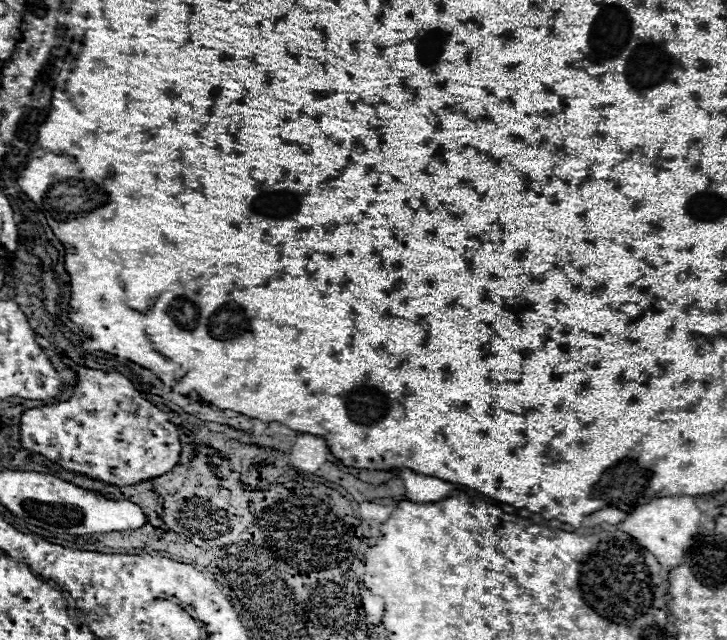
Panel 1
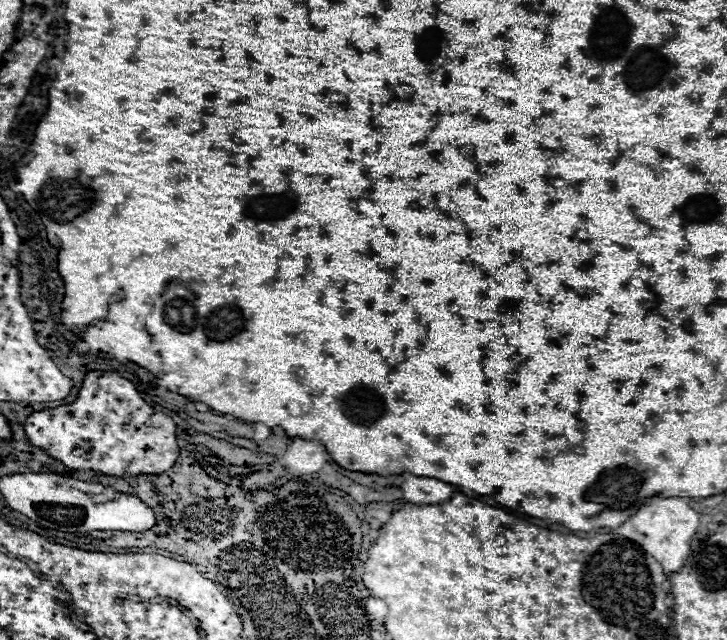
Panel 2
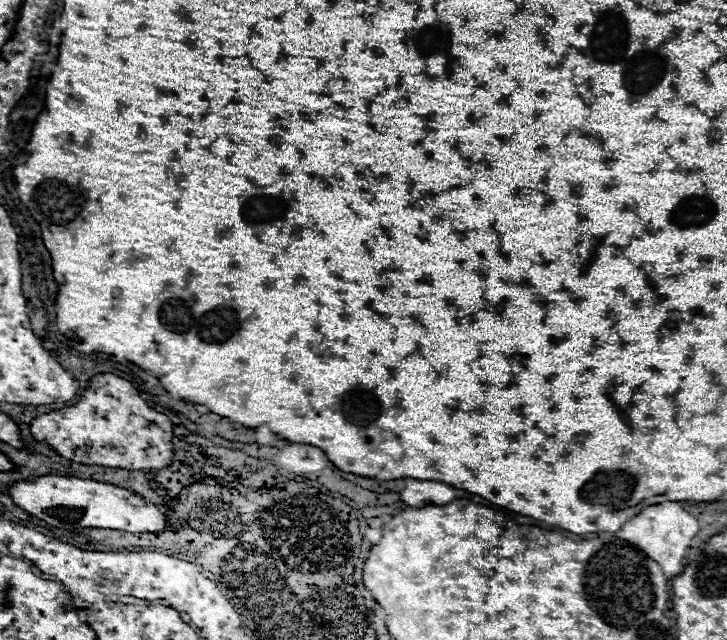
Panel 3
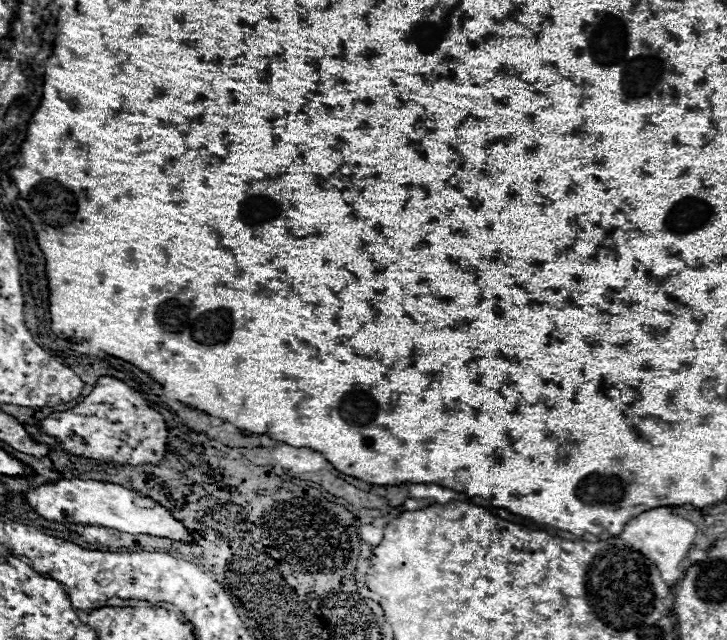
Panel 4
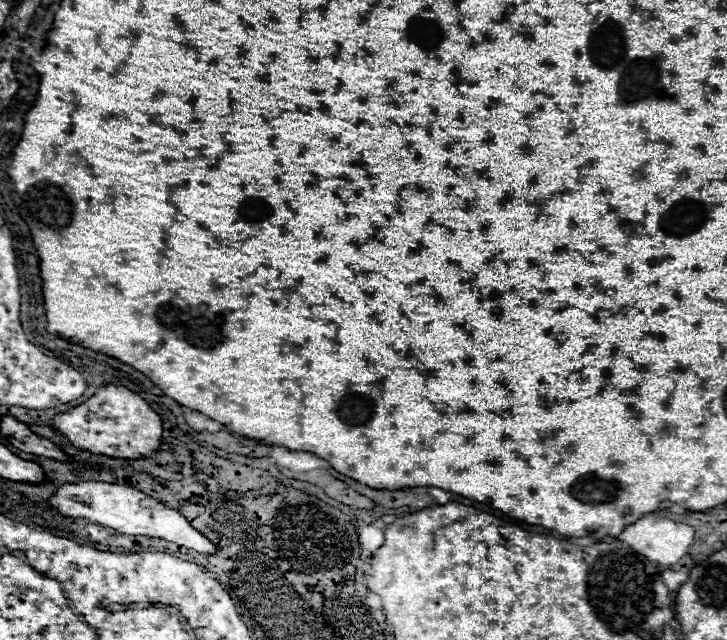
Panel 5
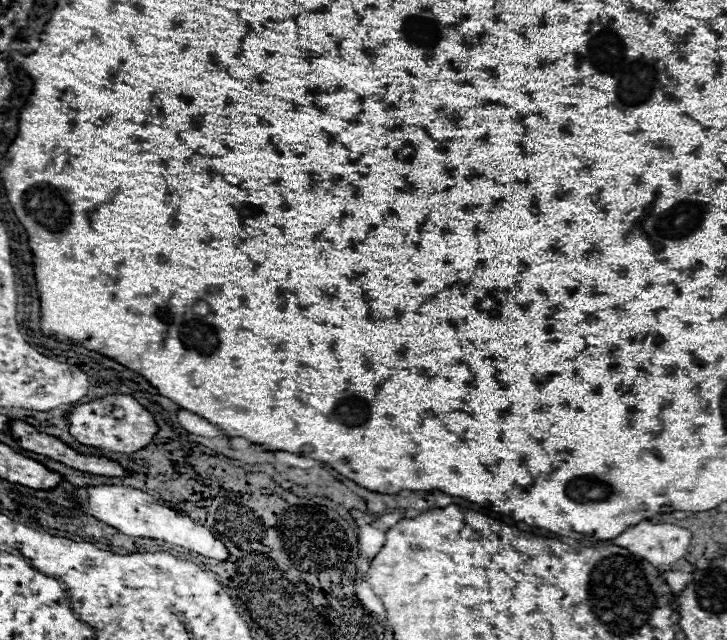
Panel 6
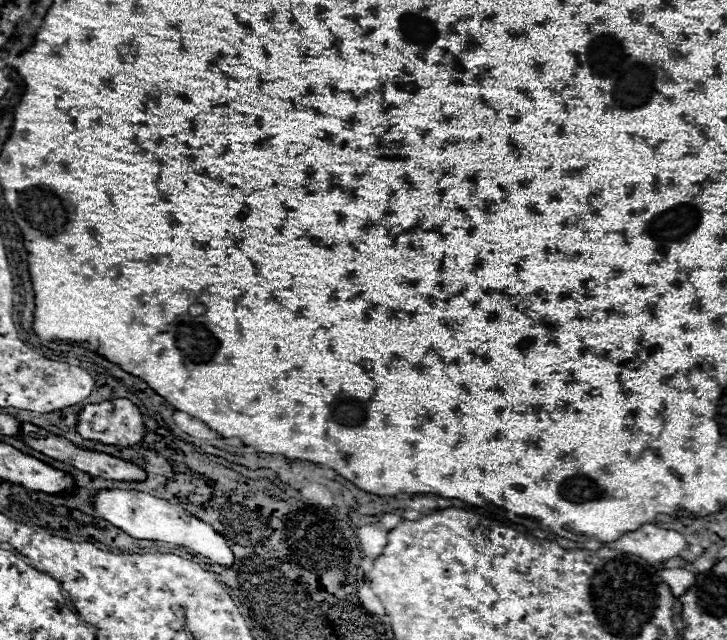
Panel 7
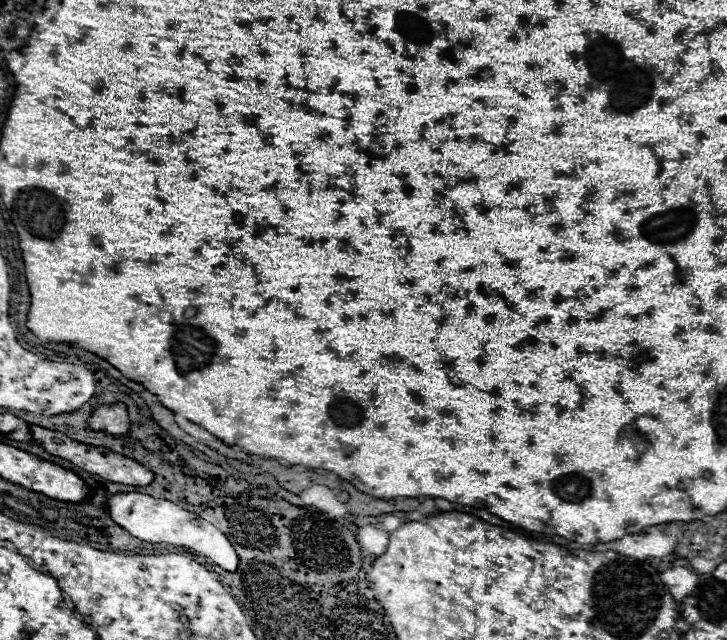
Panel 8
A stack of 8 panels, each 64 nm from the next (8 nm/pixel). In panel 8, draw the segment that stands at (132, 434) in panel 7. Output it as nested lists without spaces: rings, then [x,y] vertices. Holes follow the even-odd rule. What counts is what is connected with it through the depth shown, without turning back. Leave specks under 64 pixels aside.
[[[122,402],[100,406],[92,412],[92,416],[86,422],[92,430],[102,430],[112,438],[128,438],[130,436],[130,418],[128,418],[128,406]]]

